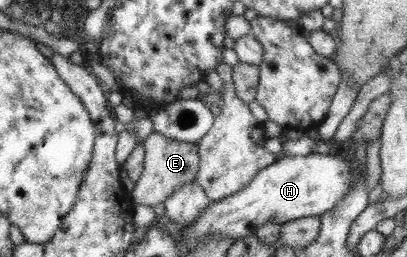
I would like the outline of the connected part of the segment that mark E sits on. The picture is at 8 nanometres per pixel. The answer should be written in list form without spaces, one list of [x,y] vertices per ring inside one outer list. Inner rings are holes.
[[[153,132],[142,142],[142,146],[145,148],[144,170],[130,192],[135,206],[161,204],[175,189],[179,189],[179,186],[195,181],[200,164],[195,143],[167,139],[163,134]]]

